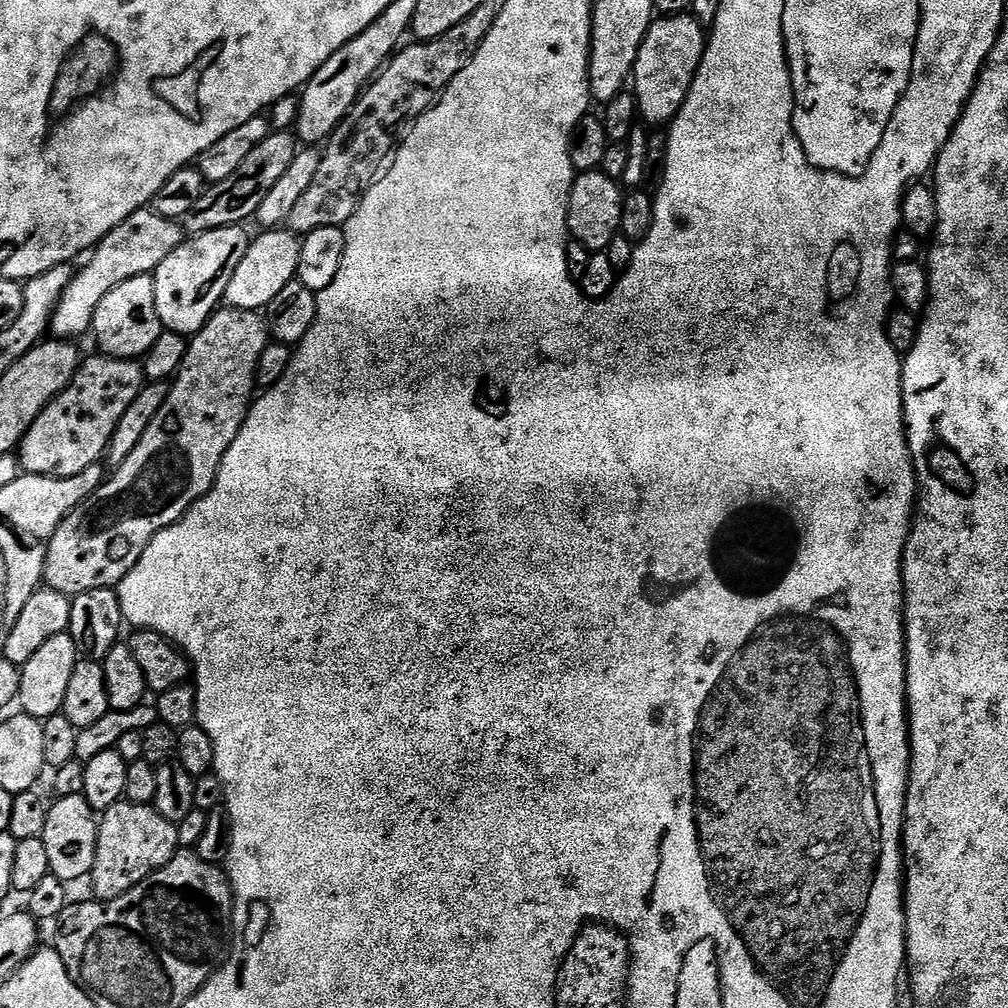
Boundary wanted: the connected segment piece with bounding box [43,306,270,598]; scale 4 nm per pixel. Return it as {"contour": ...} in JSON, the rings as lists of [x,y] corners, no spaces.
{"contour":[[[221,306],[212,314],[211,320],[207,320],[204,328],[191,337],[188,353],[182,362],[180,371],[176,373],[171,381],[168,397],[166,402],[162,402],[162,410],[158,410],[158,414],[154,414],[154,422],[150,422],[150,426],[146,426],[146,434],[142,434],[142,442],[138,442],[138,446],[134,446],[134,450],[130,450],[130,454],[124,461],[115,465],[116,472],[107,477],[104,483],[96,489],[94,494],[90,494],[71,512],[66,519],[58,526],[58,530],[54,530],[54,534],[48,543],[46,550],[46,562],[44,563],[44,579],[43,583],[49,588],[58,590],[62,594],[66,594],[69,598],[82,594],[86,590],[98,590],[99,588],[116,588],[122,582],[122,578],[126,578],[126,574],[130,574],[130,570],[134,570],[134,566],[138,562],[138,558],[142,558],[142,554],[146,550],[146,546],[150,546],[150,542],[162,530],[169,528],[174,522],[178,522],[190,510],[190,506],[194,502],[198,502],[209,490],[214,486],[218,470],[222,466],[222,458],[226,454],[226,450],[230,450],[230,446],[234,442],[234,438],[238,438],[238,430],[242,430],[245,418],[248,417],[248,410],[254,403],[254,395],[252,391],[258,388],[258,373],[260,370],[260,359],[262,354],[268,349],[270,337],[268,334],[267,319],[260,312],[251,312],[250,310],[238,310]]]}

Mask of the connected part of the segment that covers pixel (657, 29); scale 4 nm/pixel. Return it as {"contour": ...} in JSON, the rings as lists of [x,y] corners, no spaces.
{"contour":[[[664,14],[653,19],[646,30],[646,38],[642,38],[642,46],[638,50],[638,58],[632,71],[638,116],[645,125],[671,125],[678,110],[682,110],[686,94],[704,57],[705,43],[705,25],[699,24],[691,14]]]}

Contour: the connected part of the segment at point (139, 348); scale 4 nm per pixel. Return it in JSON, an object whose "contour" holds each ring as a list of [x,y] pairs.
{"contour":[[[139,276],[130,278],[110,294],[98,302],[98,310],[94,310],[94,318],[90,329],[91,335],[96,335],[96,344],[105,356],[122,358],[123,360],[134,360],[143,358],[158,342],[162,325],[158,318],[158,306],[154,302],[154,279],[152,276]]]}

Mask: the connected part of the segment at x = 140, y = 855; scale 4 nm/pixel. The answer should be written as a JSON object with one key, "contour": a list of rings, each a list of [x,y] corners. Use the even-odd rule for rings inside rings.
{"contour":[[[115,804],[102,813],[98,823],[100,829],[90,881],[96,891],[95,899],[100,902],[118,898],[138,886],[138,882],[170,863],[180,848],[177,825],[146,804]]]}

